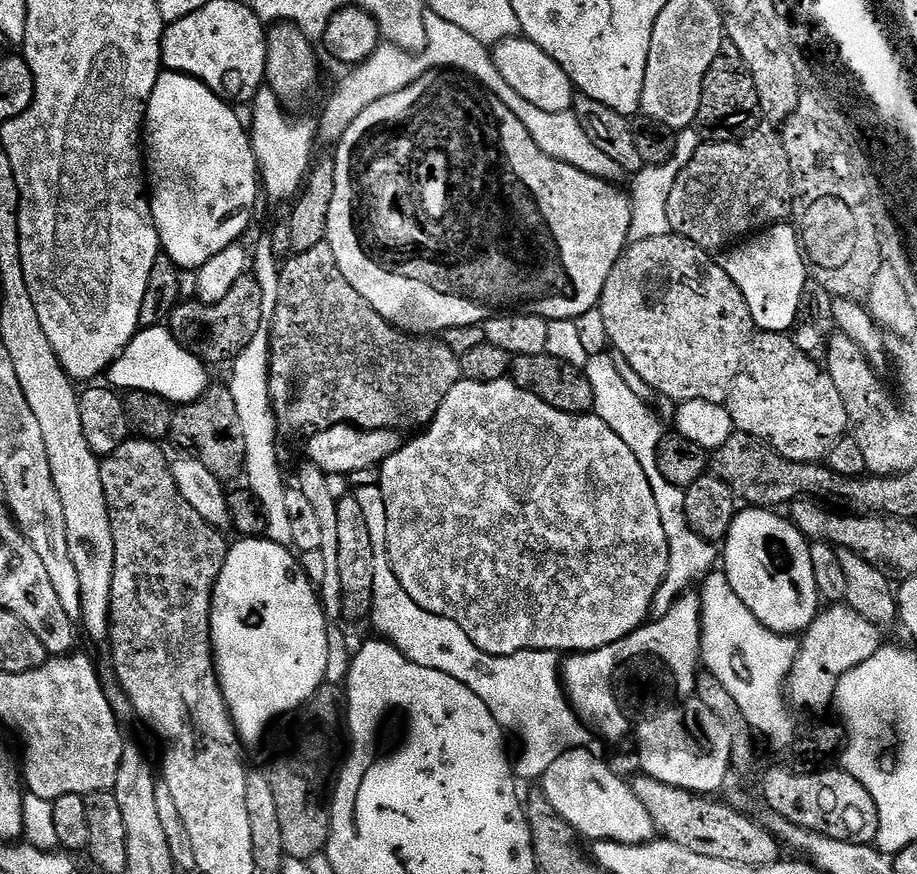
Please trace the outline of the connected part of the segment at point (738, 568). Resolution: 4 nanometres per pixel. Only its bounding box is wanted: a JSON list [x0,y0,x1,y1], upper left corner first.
[722,506,822,637]

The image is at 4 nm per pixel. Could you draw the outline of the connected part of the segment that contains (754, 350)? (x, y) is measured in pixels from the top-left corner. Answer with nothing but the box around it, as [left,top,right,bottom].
[726,331,850,464]

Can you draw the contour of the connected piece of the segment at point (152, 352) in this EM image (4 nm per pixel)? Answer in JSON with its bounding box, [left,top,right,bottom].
[106,328,210,405]

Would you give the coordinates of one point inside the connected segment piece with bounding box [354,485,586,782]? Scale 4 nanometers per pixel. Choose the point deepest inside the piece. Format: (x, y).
(524, 691)

